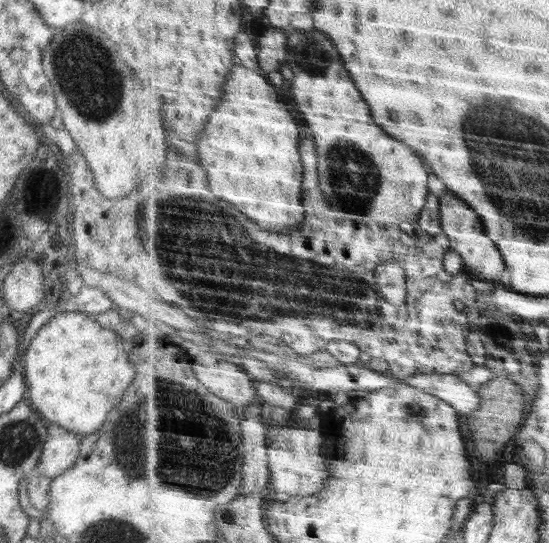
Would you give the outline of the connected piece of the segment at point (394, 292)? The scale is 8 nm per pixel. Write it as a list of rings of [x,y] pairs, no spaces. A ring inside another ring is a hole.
[[[389,260],[377,268],[377,282],[391,304],[407,304],[407,276],[405,268],[397,260]]]

